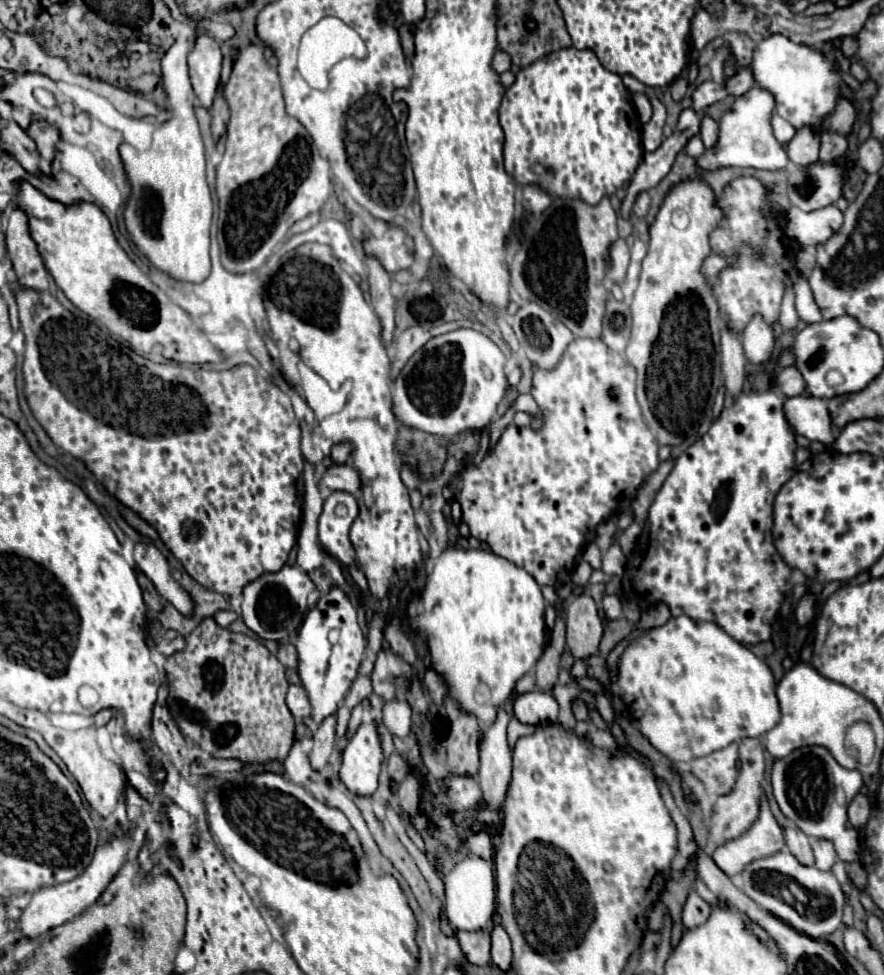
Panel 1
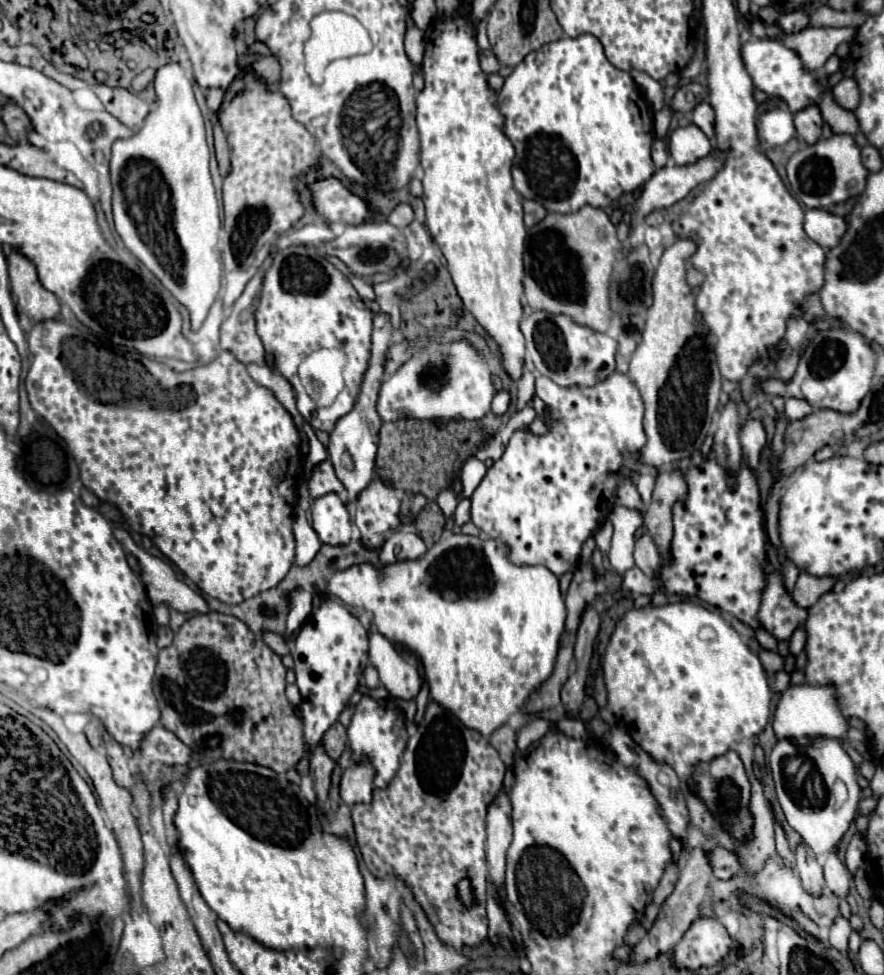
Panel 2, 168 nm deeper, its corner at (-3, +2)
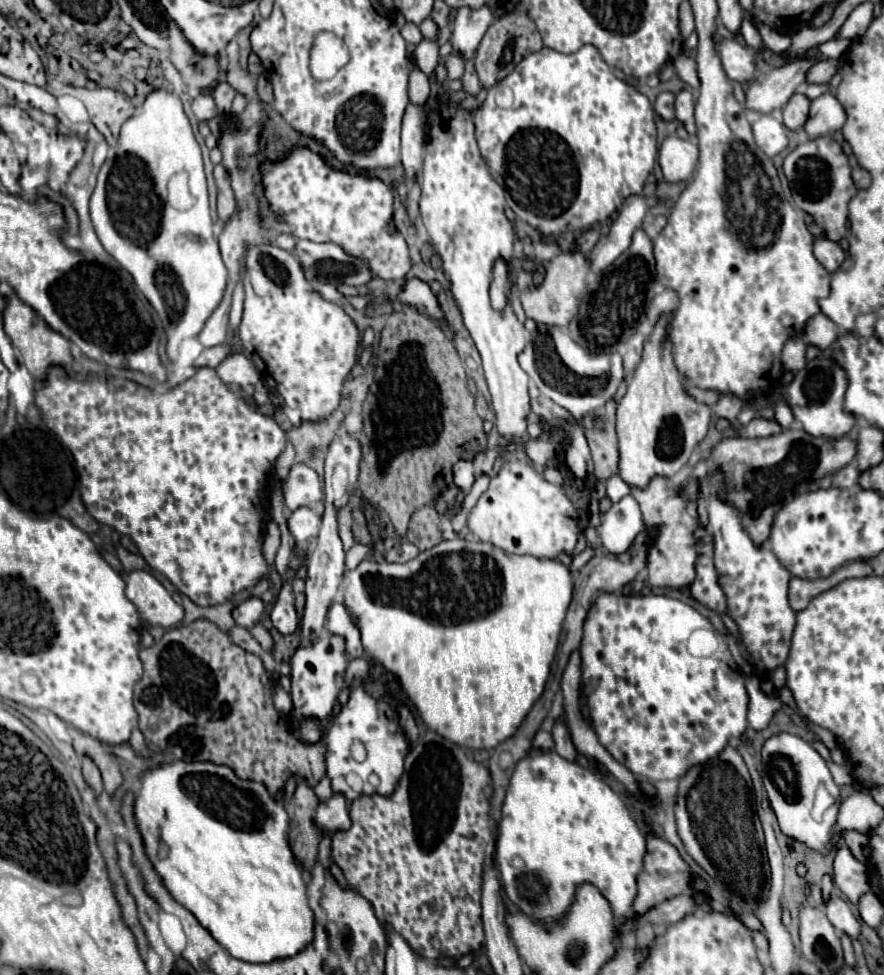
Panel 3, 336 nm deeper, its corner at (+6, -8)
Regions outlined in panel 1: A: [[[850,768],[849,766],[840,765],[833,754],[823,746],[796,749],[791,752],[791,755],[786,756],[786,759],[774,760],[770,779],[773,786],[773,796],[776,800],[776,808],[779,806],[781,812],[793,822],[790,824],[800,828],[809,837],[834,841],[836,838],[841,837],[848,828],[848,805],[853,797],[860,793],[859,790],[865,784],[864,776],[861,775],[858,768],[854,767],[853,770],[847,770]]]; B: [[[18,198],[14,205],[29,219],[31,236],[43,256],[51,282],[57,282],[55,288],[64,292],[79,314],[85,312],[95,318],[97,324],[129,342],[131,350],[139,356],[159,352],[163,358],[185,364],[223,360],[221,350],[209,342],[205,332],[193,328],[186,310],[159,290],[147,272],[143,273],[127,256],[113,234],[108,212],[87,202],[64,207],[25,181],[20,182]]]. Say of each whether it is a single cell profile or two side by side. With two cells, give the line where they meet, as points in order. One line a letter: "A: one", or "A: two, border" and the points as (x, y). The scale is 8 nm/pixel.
A: one
B: one

